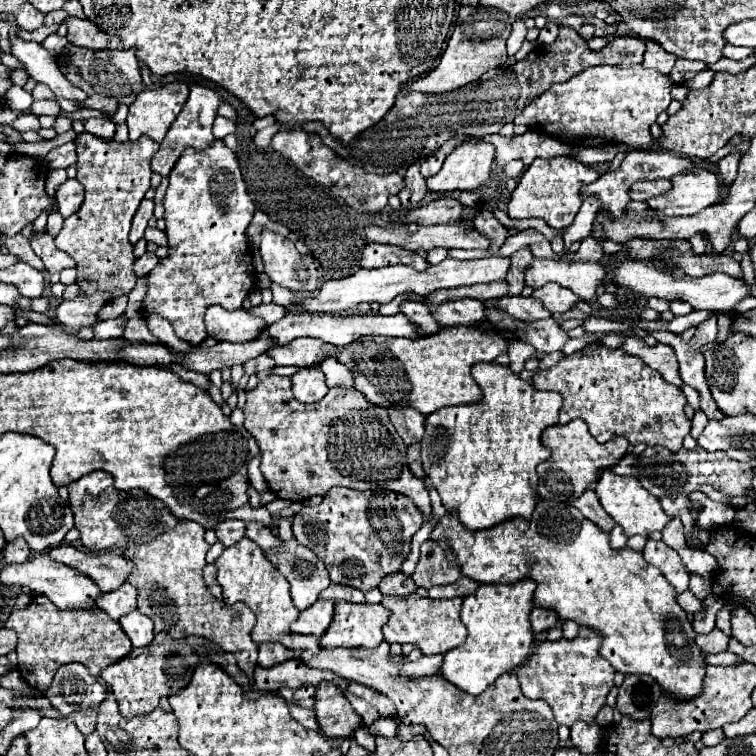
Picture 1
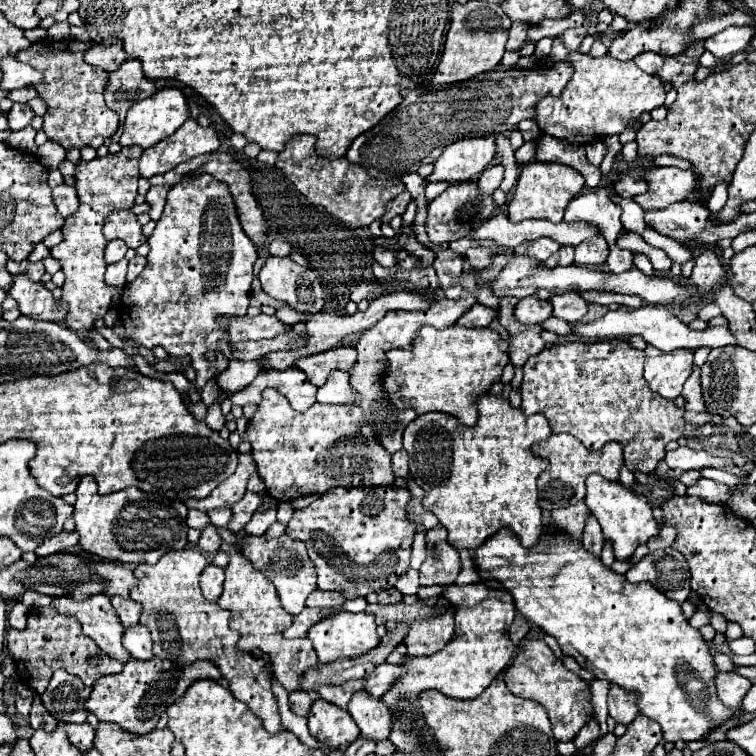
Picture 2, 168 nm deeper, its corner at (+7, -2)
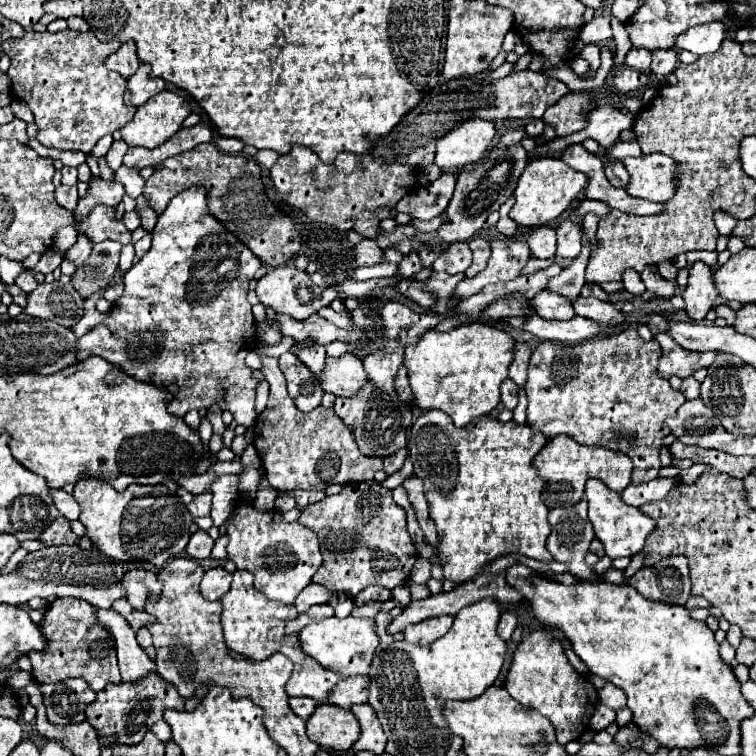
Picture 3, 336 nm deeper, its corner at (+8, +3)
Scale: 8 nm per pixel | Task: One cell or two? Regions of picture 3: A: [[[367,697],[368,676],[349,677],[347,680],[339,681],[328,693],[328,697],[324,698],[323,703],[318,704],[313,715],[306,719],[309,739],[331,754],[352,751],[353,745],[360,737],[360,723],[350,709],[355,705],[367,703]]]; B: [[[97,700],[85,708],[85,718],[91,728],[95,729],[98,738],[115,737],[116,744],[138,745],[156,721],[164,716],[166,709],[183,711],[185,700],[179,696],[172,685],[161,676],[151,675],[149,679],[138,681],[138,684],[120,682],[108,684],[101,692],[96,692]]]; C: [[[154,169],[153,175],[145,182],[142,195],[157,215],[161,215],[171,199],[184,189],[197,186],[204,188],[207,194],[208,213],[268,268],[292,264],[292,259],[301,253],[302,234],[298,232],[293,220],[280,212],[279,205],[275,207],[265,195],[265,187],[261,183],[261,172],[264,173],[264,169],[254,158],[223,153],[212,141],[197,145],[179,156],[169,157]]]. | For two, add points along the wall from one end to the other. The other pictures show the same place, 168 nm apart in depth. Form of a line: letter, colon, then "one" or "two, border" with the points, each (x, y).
A: two, border (323, 703), (334, 704), (337, 707), (349, 710)
B: one
C: one

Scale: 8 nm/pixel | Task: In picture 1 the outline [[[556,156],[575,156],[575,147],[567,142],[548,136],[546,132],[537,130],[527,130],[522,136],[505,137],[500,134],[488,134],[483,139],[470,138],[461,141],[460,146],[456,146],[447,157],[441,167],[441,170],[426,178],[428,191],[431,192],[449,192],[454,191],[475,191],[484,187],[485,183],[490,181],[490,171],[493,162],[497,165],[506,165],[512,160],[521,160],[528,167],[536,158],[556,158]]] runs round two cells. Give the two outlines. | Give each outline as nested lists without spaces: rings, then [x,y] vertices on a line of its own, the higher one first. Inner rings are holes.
[[[527,130],[522,136],[505,137],[488,134],[482,140],[495,146],[494,162],[506,165],[512,160],[521,160],[528,167],[536,158],[556,158],[556,156],[575,156],[575,147],[567,142],[548,136],[546,132]]]
[[[479,138],[464,139],[447,157],[441,170],[426,178],[428,191],[475,191],[490,181],[495,146]]]

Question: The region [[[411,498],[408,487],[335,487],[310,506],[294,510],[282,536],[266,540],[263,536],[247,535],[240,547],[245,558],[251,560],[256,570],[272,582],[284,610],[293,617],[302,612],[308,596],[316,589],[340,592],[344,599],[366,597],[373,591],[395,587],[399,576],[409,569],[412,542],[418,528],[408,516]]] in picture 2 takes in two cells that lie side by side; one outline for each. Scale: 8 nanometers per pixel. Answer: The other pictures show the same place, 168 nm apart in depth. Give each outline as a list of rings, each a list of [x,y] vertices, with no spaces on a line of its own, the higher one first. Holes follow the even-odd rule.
[[[335,487],[314,500],[310,506],[294,510],[285,534],[306,545],[316,567],[319,590],[340,592],[344,599],[366,597],[373,591],[395,587],[399,576],[409,569],[412,542],[418,528],[408,516],[411,498],[408,487]]]
[[[283,533],[282,536],[271,540],[266,540],[263,536],[247,535],[243,537],[240,547],[245,558],[251,560],[256,570],[260,570],[275,586],[284,610],[293,617],[300,614],[306,607],[308,596],[318,589],[316,567],[307,552],[306,545]]]

